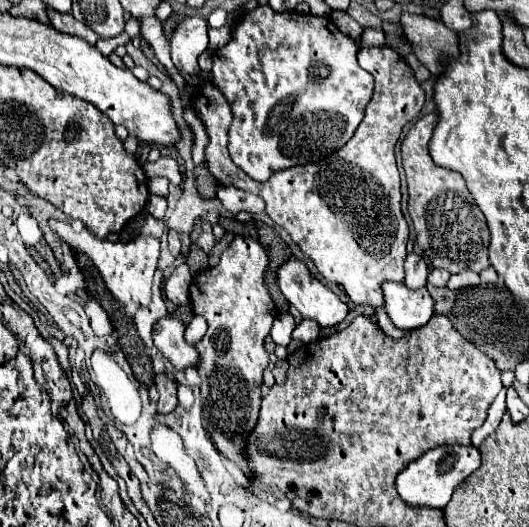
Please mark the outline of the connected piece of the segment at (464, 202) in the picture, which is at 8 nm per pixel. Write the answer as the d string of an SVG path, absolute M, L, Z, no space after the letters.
M437 112L421 116L401 144L403 168L409 190L407 210L413 220L417 244L421 246L423 254L429 256L431 266L435 268L445 268L451 274L459 274L463 270L481 272L489 266L489 256L487 256L489 228L483 212L479 210L471 192L467 190L463 176L437 166L429 158L427 146L435 126L437 126Z

